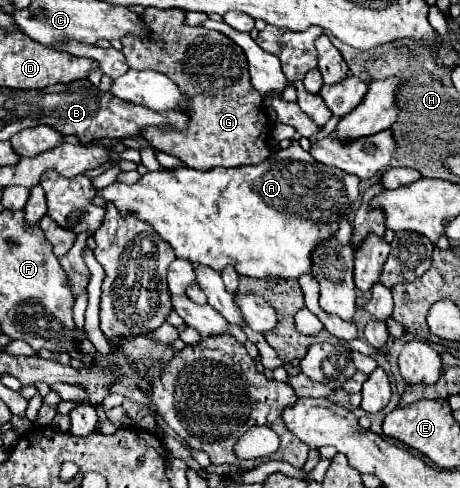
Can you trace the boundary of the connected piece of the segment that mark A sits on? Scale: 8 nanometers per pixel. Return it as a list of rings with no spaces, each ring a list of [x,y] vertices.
[[[291,143],[287,149],[279,149],[271,155],[271,159],[265,159],[259,165],[247,165],[247,167],[233,167],[233,169],[225,169],[225,167],[215,167],[211,171],[197,171],[197,169],[189,169],[189,167],[179,167],[173,173],[169,171],[157,171],[157,173],[145,173],[137,183],[133,185],[125,185],[125,183],[113,183],[109,187],[105,187],[101,191],[105,201],[111,201],[117,205],[117,209],[127,215],[127,213],[135,213],[139,219],[147,221],[153,225],[153,229],[167,241],[173,245],[175,255],[179,259],[187,259],[191,263],[203,263],[209,265],[217,271],[223,271],[227,265],[233,265],[239,275],[249,275],[249,277],[257,277],[263,281],[287,281],[287,279],[299,279],[301,275],[311,275],[311,255],[315,251],[315,247],[319,247],[319,243],[325,243],[327,239],[335,237],[337,233],[337,225],[339,219],[349,215],[353,209],[353,203],[359,197],[359,179],[355,175],[349,175],[345,171],[339,171],[337,167],[329,167],[323,165],[315,159],[311,159],[311,155],[307,151],[303,151],[299,147],[299,143]]]

